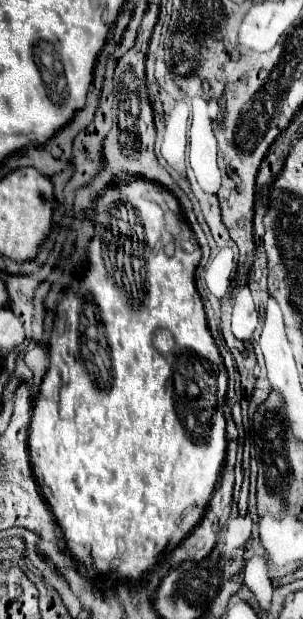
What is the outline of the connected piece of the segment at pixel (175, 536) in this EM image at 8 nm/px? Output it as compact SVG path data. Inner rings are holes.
M131 177L129 183L119 185L119 197L115 197L115 199L111 199L111 203L107 203L105 215L109 215L109 205L115 205L115 203L129 203L137 211L137 215L141 217L141 225L145 227L145 245L147 245L149 255L145 257L143 243L135 245L135 253L139 253L139 255L133 255L129 251L129 243L113 243L113 225L111 223L109 223L109 227L103 227L103 231L101 231L103 243L91 241L91 245L89 245L89 273L79 281L81 289L77 289L79 297L83 297L81 307L77 303L77 295L73 295L73 289L69 289L63 295L63 301L57 307L57 319L53 325L51 347L49 347L49 361L51 363L49 363L49 371L43 377L41 393L33 405L33 419L31 419L31 431L29 431L29 459L31 459L31 469L35 475L35 481L39 483L41 493L57 519L57 525L61 527L67 549L75 557L75 561L83 563L85 553L89 551L91 567L97 575L117 573L117 579L123 579L127 583L137 583L141 579L141 575L153 571L153 567L157 563L161 563L163 557L167 553L171 553L193 531L193 527L201 521L201 517L207 509L207 503L209 503L211 493L215 489L217 477L219 477L223 461L225 461L225 451L227 451L225 417L223 417L223 403L225 403L225 391L227 391L227 371L223 365L223 357L221 357L221 353L209 333L203 301L195 289L193 275L195 275L195 267L199 265L199 259L201 259L201 249L197 245L197 239L193 239L193 231L187 227L187 223L181 217L181 209L179 209L177 199L167 189L163 189L151 181L145 183L145 179ZM171 217L175 217L177 221L171 223ZM167 243L175 243L175 255L171 255L171 257L165 255ZM143 261L147 267L147 295L143 301L139 301L139 307L133 307L131 299L125 295L125 291L133 291L133 287L141 287L141 283L145 283L145 269L141 267ZM117 285L121 285L125 291L117 291ZM93 305L97 307L97 311L101 311L101 319L97 319L97 323L101 323L101 327L87 327L85 325L85 313L89 313L89 307L93 307ZM157 327L167 327L173 333L173 337L177 339L177 351L173 351L169 355L159 355L155 351L153 331Z

